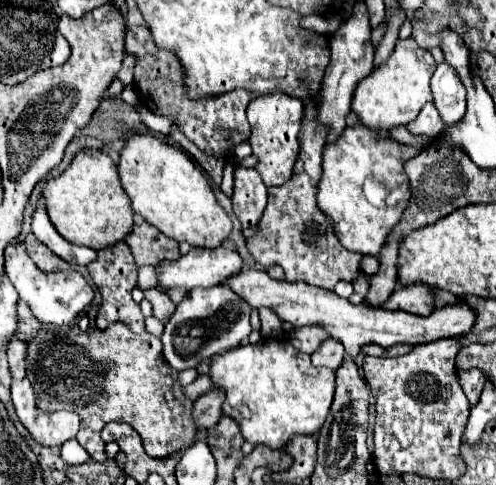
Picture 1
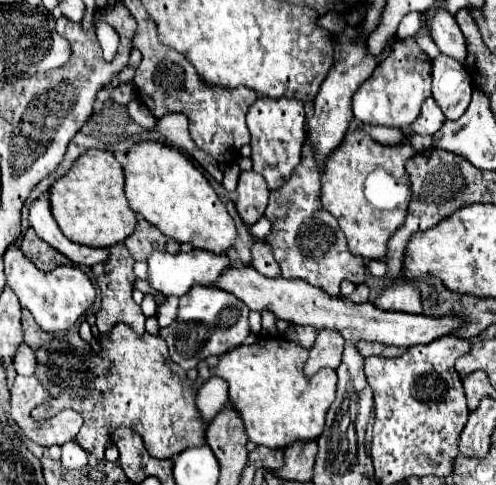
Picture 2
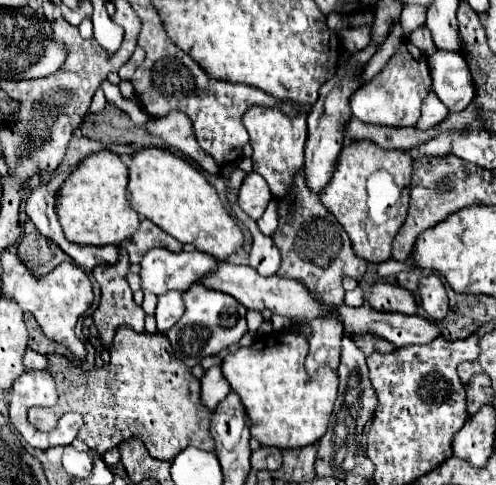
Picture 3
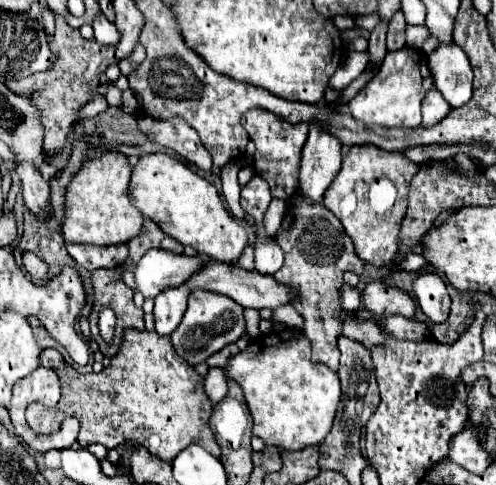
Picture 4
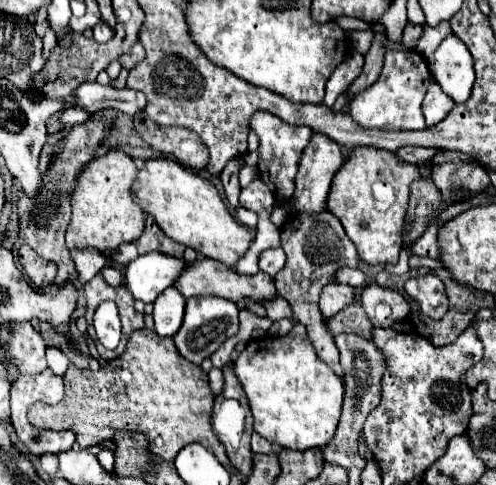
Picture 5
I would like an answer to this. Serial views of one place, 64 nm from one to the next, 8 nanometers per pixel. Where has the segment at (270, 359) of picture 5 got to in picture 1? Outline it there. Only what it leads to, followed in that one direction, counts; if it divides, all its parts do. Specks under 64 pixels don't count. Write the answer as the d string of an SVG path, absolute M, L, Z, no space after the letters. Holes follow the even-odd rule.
M262 338L256 344L238 346L220 356L214 356L210 366L210 376L212 382L220 386L226 394L222 412L226 416L232 416L240 424L242 436L254 446L262 444L268 448L284 448L292 436L314 436L316 432L320 432L328 416L330 404L334 400L334 370L312 368L310 356L298 352L286 340Z

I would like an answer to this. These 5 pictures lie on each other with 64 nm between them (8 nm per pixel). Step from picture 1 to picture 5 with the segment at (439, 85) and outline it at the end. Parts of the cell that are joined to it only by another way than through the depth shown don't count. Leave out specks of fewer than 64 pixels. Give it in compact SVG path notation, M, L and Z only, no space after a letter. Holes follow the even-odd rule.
M454 34L446 36L428 58L428 68L432 78L456 104L468 100L474 84L474 62L462 40Z

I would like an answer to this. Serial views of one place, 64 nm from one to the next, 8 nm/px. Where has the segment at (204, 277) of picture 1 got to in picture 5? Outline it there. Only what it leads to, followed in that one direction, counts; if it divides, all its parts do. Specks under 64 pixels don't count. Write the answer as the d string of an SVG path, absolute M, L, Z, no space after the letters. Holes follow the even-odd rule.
M148 252L124 266L124 286L136 300L142 300L144 304L154 302L156 296L172 286L176 276L180 276L184 264L186 260Z

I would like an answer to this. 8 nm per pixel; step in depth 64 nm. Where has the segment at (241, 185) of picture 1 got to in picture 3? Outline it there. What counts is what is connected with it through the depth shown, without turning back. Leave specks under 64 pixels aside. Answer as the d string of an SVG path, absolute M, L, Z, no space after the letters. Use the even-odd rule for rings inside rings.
M250 172L244 178L242 188L238 190L238 204L252 220L258 220L264 214L268 202L272 200L272 194L270 196L268 194L270 192L268 192L266 180L260 174Z

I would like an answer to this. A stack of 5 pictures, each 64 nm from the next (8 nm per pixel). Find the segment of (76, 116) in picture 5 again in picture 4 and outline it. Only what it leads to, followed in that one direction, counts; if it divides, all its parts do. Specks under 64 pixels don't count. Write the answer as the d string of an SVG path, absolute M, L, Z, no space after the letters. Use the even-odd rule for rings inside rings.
M94 96L86 105L78 110L78 118L93 118L104 112L108 104L104 97Z

